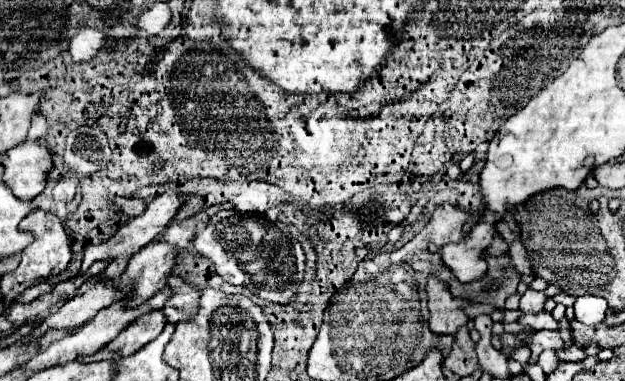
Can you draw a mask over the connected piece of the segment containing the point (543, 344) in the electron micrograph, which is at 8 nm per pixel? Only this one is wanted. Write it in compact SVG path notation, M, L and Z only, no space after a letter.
M540 330L533 334L530 350L531 357L528 361L530 365L536 364L537 359L543 350L563 349L564 343L559 333L550 330Z

